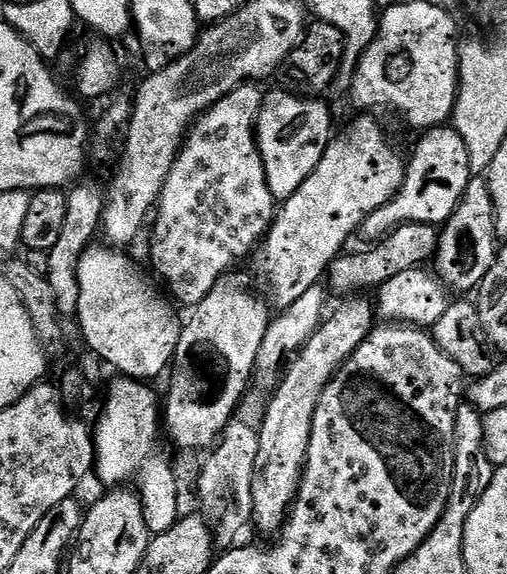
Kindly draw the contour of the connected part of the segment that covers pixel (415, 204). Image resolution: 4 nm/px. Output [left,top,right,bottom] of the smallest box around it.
[359,126,471,242]

